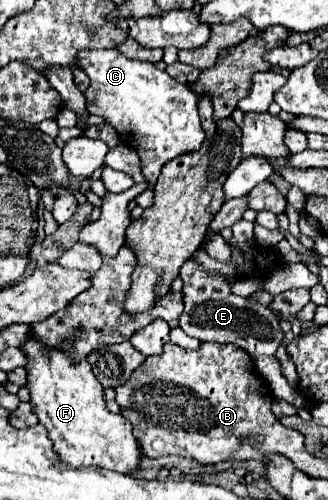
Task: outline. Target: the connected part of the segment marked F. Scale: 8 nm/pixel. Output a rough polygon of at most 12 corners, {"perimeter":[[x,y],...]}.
{"perimeter":[[30,333],[26,389],[60,459],[124,475],[132,425],[86,359]]}

